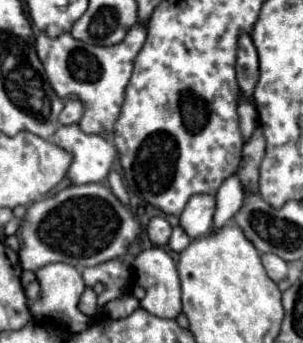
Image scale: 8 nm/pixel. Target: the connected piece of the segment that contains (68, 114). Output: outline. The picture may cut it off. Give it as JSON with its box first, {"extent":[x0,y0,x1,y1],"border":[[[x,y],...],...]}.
{"extent":[59,99,83,125],"border":[[[69,99],[65,103],[65,109],[59,115],[59,123],[61,125],[71,125],[71,123],[77,123],[81,117],[83,117],[83,103],[77,101],[77,99]]]}

